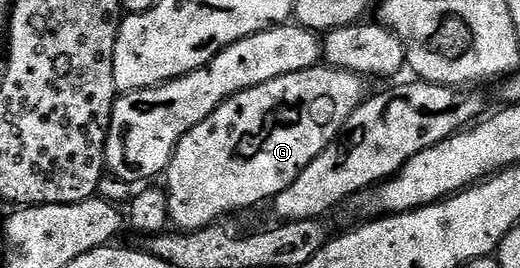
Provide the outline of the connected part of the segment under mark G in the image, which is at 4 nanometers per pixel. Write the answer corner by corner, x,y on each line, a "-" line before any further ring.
321,63
306,71
294,71
294,75
282,75
278,79
270,79
270,83
250,87
246,91
234,95
228,101
224,101
209,117
202,119
202,123
198,123
190,131
186,131
186,135
182,135
182,139
176,145
176,150
172,152
172,158
166,170
169,222
180,231
205,229
207,225
217,224
221,220
219,217
224,217
227,213
234,212
235,209
248,209
251,205
262,204
263,201
271,202
282,191
286,191
286,187
290,187
290,183
294,183
294,179
298,179
298,175
302,175
302,171
306,167
310,167
310,163
314,159
318,159
318,155
322,155
326,146
338,136
340,128
346,123
348,116
369,96
370,88
368,89
367,84
369,85
369,82
359,73
351,73
345,69
333,69
327,64

